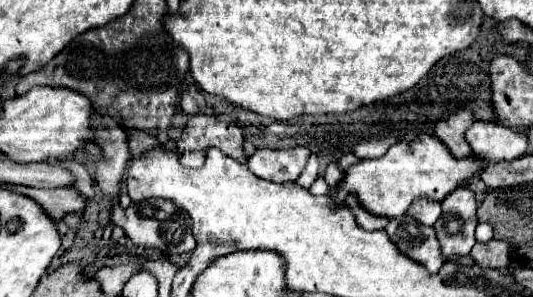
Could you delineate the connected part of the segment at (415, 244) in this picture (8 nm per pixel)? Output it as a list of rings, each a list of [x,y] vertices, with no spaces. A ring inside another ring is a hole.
[[[403,214],[389,220],[385,232],[397,244],[397,248],[403,250],[403,254],[427,266],[431,274],[435,274],[443,266],[443,252],[435,236],[435,228],[423,226],[409,214]]]

